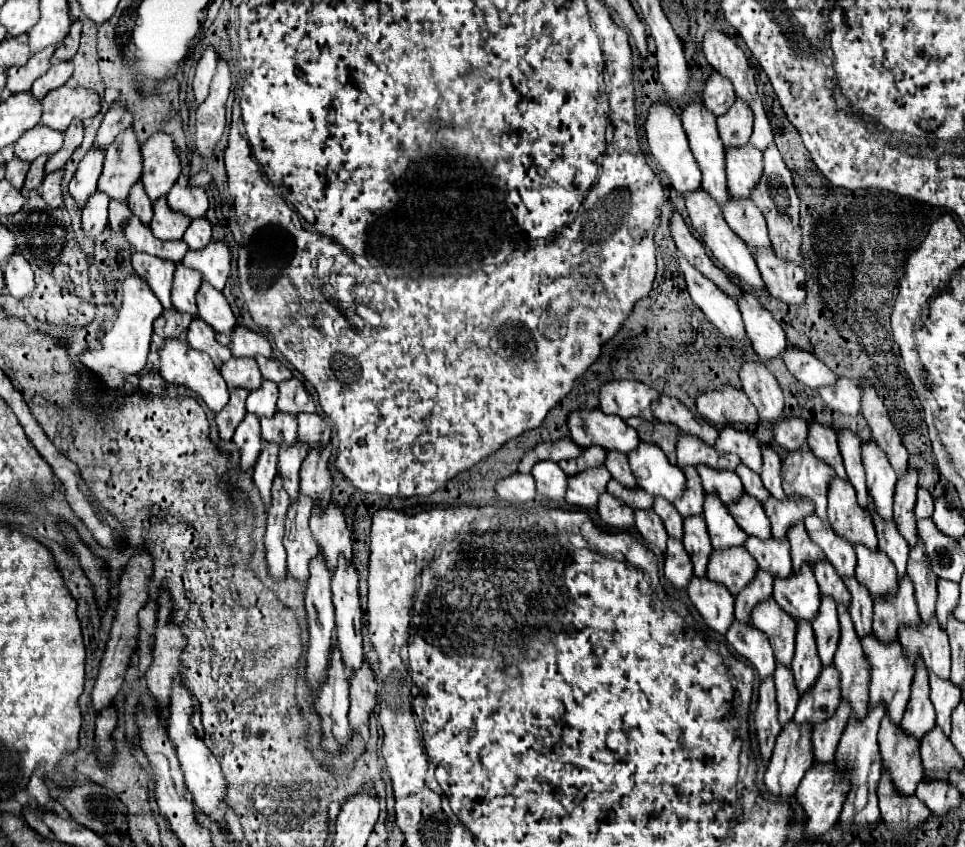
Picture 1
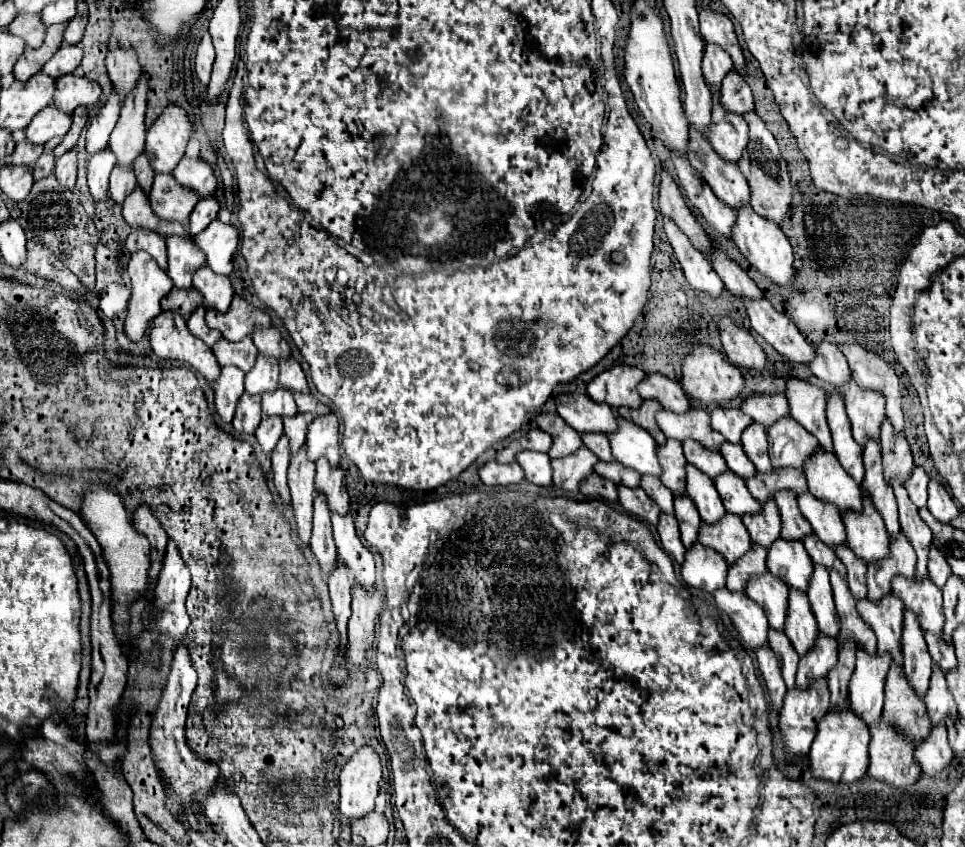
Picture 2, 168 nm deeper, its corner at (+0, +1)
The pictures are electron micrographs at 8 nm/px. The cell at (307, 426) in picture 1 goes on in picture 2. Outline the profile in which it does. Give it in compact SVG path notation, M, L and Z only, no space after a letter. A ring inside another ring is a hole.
M294 394L294 400L296 400L296 406L298 406L298 412L302 412L302 414L314 414L314 416L330 414L330 408L322 402L316 402L312 396Z

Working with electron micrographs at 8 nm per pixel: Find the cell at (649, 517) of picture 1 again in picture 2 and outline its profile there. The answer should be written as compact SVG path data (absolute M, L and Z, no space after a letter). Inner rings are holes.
M618 486L618 498L620 498L620 506L634 518L638 518L650 526L658 524L660 508L654 504L654 500L650 500L646 496L646 492L642 488Z

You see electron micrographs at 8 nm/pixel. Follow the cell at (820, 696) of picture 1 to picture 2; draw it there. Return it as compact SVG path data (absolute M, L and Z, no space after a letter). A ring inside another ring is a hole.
M820 634L818 642L814 646L816 648L812 648L810 654L800 660L800 666L798 666L796 686L800 686L802 690L806 690L812 682L816 682L820 678L826 678L838 662L836 660L838 658L836 638L826 638Z

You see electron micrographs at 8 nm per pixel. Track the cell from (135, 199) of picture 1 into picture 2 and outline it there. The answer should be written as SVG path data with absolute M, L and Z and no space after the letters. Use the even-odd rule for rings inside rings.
M146 154L138 156L138 160L134 160L132 170L134 170L134 174L136 174L136 182L138 182L138 186L148 194L148 192L150 192L150 188L152 188L154 172L152 172L152 168L150 168L150 162L148 162Z

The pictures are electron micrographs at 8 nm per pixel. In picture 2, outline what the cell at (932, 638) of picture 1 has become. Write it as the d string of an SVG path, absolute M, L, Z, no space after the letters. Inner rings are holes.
M894 576L892 594L904 602L904 608L912 610L924 632L942 636L944 632L944 614L942 614L942 592L926 580L904 580L902 576Z

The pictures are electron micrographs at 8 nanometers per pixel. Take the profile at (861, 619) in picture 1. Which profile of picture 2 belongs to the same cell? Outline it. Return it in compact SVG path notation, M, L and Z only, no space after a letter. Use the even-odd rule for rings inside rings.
M838 546L836 556L842 560L842 564L848 570L848 586L854 596L854 600L864 600L866 598L866 562L858 560L854 552L850 552L848 546Z

